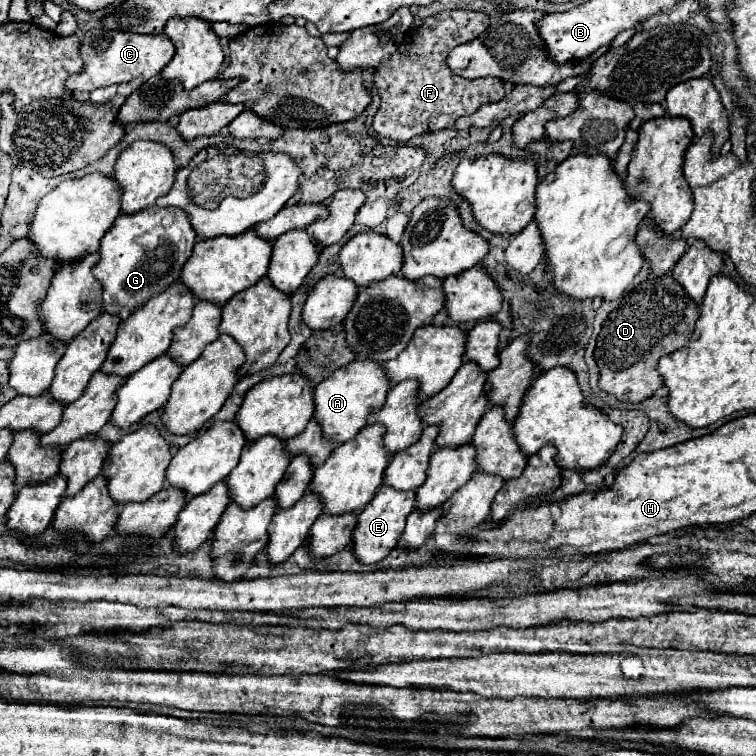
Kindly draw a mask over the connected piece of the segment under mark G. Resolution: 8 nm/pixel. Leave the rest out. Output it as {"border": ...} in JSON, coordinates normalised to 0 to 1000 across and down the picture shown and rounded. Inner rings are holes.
{"border":[[[201,272],[172,286],[159,283],[148,302],[138,310],[132,323],[132,344],[127,354],[122,354],[124,368],[135,376],[138,384],[138,413],[167,423],[175,413],[180,413],[180,407],[188,407],[198,394],[228,378],[238,368],[238,357],[254,336],[257,323],[259,307],[249,296],[249,286],[238,275]],[[217,291],[228,291],[228,299]],[[209,299],[217,304],[212,323],[204,331],[190,331],[190,325],[183,317]]]}

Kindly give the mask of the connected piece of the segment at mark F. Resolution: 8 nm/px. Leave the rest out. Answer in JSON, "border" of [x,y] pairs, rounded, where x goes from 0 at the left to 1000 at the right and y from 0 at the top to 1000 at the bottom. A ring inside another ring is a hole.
{"border":[[[590,13],[590,16],[582,16],[577,21],[563,24],[558,29],[558,34],[545,37],[540,42],[540,48],[534,50],[534,58],[529,58],[529,63],[524,66],[524,74],[519,74],[519,79],[513,79],[513,85],[508,85],[508,90],[497,90],[497,95],[495,95],[495,114],[503,124],[503,143],[495,153],[492,169],[508,183],[519,183],[519,185],[526,185],[526,188],[540,188],[542,183],[548,183],[553,177],[561,177],[561,175],[577,175],[577,172],[595,169],[603,156],[624,151],[640,138],[664,132],[667,130],[667,108],[661,103],[616,106],[611,101],[603,101],[590,85],[590,74],[598,63],[603,63],[606,58],[614,58],[619,53],[627,53],[646,34],[648,34],[648,24],[638,16]]]}

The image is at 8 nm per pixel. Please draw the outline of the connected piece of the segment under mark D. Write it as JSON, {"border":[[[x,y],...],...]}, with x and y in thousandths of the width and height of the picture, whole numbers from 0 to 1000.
{"border":[[[886,362],[852,370],[825,386],[825,392],[817,394],[817,405],[799,423],[788,450],[786,474],[794,487],[791,513],[831,534],[860,526],[876,511],[876,500],[868,489],[870,476],[913,450],[921,421],[923,405],[899,376],[892,376]]]}

